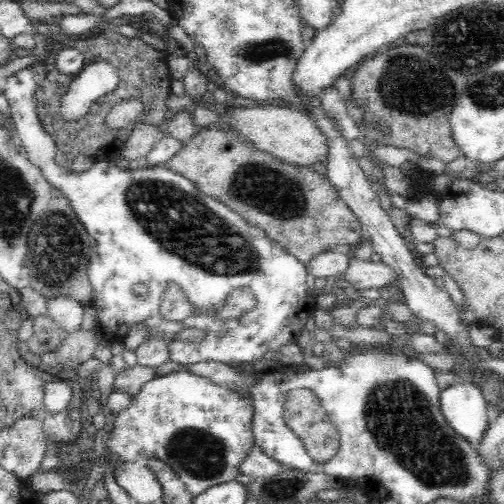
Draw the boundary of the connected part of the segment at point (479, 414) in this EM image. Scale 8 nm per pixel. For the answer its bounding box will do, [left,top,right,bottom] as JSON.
[440,380,489,449]

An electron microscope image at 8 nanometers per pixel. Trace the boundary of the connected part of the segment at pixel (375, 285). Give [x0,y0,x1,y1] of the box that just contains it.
[342,256,398,290]

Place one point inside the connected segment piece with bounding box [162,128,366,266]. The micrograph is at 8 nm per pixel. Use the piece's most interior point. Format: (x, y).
(300, 209)

